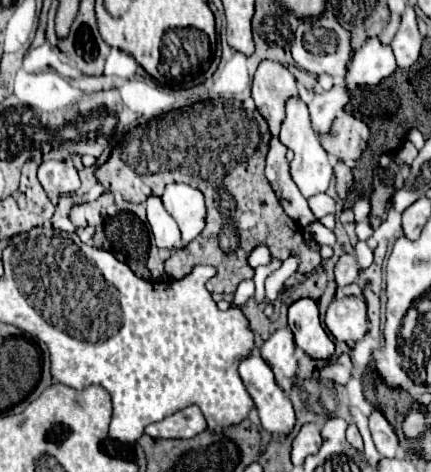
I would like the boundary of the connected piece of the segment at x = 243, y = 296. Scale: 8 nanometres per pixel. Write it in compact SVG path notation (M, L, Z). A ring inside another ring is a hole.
M243 280L235 292L235 298L233 298L233 306L243 306L249 298L253 298L253 292L255 292L255 286L253 286L253 280Z

